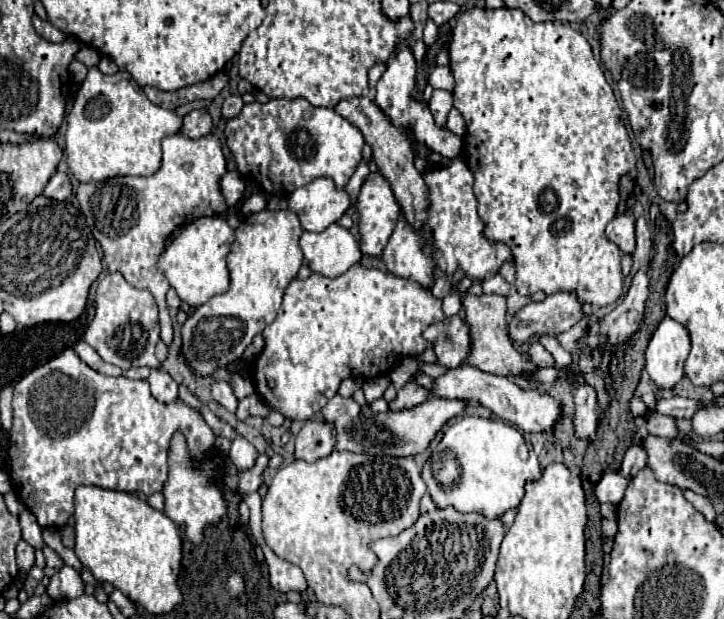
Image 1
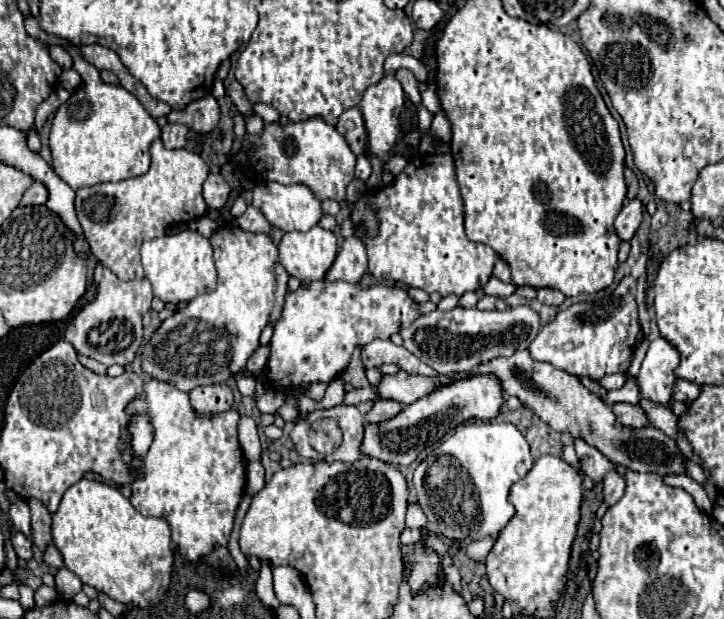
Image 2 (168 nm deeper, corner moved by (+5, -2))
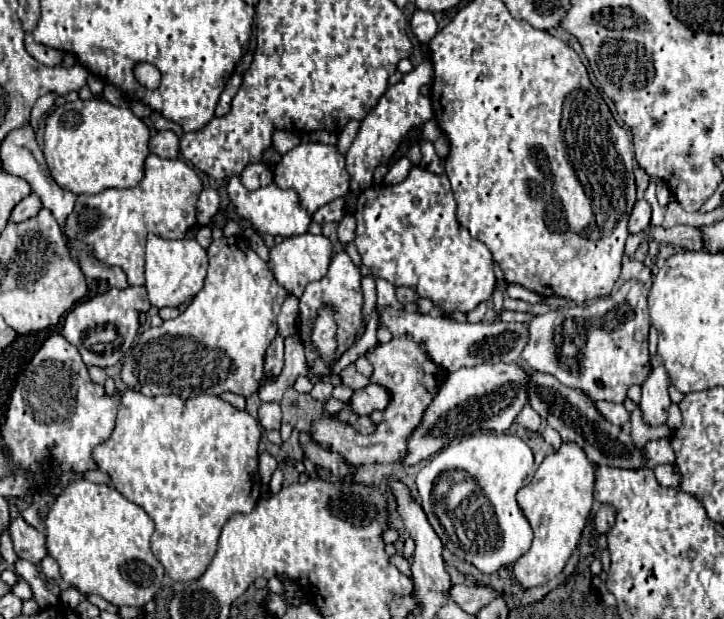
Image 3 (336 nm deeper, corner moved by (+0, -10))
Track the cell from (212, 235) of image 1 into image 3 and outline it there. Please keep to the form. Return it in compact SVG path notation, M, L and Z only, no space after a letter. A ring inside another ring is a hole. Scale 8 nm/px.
M155 234L147 236L147 260L145 260L145 288L149 292L149 300L157 308L165 306L181 306L189 302L205 284L207 276L207 250L199 246L193 238L183 240L165 240Z

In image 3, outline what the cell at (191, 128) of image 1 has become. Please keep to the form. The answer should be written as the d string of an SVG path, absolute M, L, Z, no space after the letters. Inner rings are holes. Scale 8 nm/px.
M157 132L155 138L149 142L151 152L155 150L161 158L177 158L179 156L179 138L173 132Z

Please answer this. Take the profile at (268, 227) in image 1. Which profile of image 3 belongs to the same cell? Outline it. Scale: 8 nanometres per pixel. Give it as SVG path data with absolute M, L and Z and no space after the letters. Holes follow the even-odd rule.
M219 238L207 248L209 270L205 286L191 304L173 320L165 320L159 328L145 330L133 350L127 354L121 370L121 378L131 390L139 390L145 396L175 394L179 398L195 398L199 394L219 396L233 392L249 396L257 392L263 380L263 356L271 340L277 336L277 314L279 306L287 296L287 290L275 282L267 262L253 252L243 238Z

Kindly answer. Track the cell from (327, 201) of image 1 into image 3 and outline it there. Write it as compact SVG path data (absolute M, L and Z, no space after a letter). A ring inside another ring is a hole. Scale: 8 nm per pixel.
M237 176L229 178L229 198L233 200L237 214L241 218L247 218L257 230L267 232L271 236L281 236L281 238L291 238L297 234L305 234L311 224L311 216L299 202L299 194L295 190L281 190L277 184L269 184L265 188L259 188L255 192L249 192Z

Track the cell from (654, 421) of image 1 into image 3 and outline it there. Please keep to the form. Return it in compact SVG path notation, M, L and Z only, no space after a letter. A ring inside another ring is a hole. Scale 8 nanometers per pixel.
M595 402L595 406L599 408L599 412L615 426L625 426L631 418L631 414L627 412L627 408L623 404L613 404L613 402Z

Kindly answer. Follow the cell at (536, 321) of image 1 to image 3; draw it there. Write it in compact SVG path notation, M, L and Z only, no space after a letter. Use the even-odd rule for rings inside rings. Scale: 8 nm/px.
M381 308L379 310L381 322L391 330L393 336L411 336L417 344L423 346L429 360L435 360L447 374L457 372L459 368L467 366L479 366L479 364L497 364L503 360L505 364L517 362L521 358L523 348L527 346L527 324L519 322L457 322L453 318L445 316L433 316L433 314L409 314L399 312L393 308Z

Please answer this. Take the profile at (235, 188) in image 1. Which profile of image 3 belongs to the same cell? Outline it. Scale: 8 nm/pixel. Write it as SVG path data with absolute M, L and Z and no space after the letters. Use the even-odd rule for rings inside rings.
M205 188L199 194L199 202L197 202L197 220L199 224L209 224L211 218L217 214L221 204L221 196L215 188Z

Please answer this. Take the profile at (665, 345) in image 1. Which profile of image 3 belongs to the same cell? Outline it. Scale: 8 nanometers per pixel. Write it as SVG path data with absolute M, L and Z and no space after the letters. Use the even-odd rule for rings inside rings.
M657 364L651 370L649 378L641 384L641 402L639 402L643 420L651 426L667 422L667 410L671 406L667 388L669 388L667 370L663 368L663 364Z

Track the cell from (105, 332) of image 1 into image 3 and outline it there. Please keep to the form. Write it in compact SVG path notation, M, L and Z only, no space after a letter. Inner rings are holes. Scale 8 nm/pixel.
M129 286L125 290L121 288L109 288L105 294L99 294L91 300L85 300L85 302L79 302L69 314L67 314L67 320L63 324L63 330L61 334L73 344L79 348L81 356L83 356L83 362L87 366L101 366L101 368L111 368L115 364L119 364L125 354L133 348L133 342L135 342L135 336L137 336L137 330L139 330L139 316L143 312L147 312L151 308L149 300L147 300L147 290L143 286Z

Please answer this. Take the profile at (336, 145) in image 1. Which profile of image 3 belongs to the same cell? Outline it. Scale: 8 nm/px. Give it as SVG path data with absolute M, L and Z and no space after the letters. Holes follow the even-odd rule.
M301 142L299 146L291 148L287 154L283 154L281 162L273 170L275 184L279 188L291 188L299 194L301 206L315 214L321 206L329 204L335 198L343 198L349 192L351 176L345 166L345 156L337 150L337 146L319 144L319 142Z

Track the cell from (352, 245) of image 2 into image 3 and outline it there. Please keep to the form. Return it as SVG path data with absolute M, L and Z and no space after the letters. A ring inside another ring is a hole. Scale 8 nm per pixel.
M339 252L337 256L333 256L331 260L331 266L329 266L329 272L319 280L319 282L311 282L303 296L301 296L301 302L299 302L299 310L301 310L301 336L305 340L305 354L307 354L307 362L311 366L311 370L315 374L329 374L331 368L321 362L315 352L313 352L313 346L307 342L307 336L309 336L309 330L311 330L311 322L313 318L317 316L317 308L321 304L331 304L335 308L335 320L337 320L337 326L339 326L339 332L337 332L337 342L339 342L339 350L337 350L337 356L341 356L345 350L351 348L351 344L355 342L355 334L361 326L361 308L363 308L363 292L361 292L361 270L359 266L347 256L347 252Z

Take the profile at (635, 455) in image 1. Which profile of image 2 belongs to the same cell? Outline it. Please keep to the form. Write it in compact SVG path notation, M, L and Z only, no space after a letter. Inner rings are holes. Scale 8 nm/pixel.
M610 472L604 476L604 482L602 482L602 494L604 494L604 502L608 506L614 506L622 494L624 494L624 486L626 482L622 480L622 476L618 472Z

